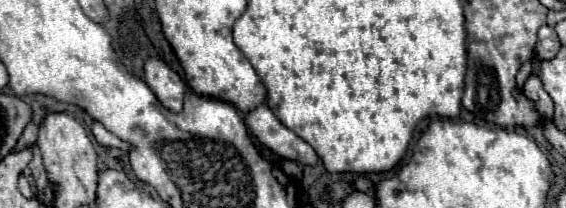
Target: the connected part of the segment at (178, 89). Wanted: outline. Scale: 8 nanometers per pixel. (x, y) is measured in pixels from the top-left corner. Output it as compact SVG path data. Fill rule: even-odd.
M146 59L144 61L144 81L148 87L156 93L160 103L170 111L182 109L184 99L184 81L178 77L176 71L172 71L164 61L160 59Z

